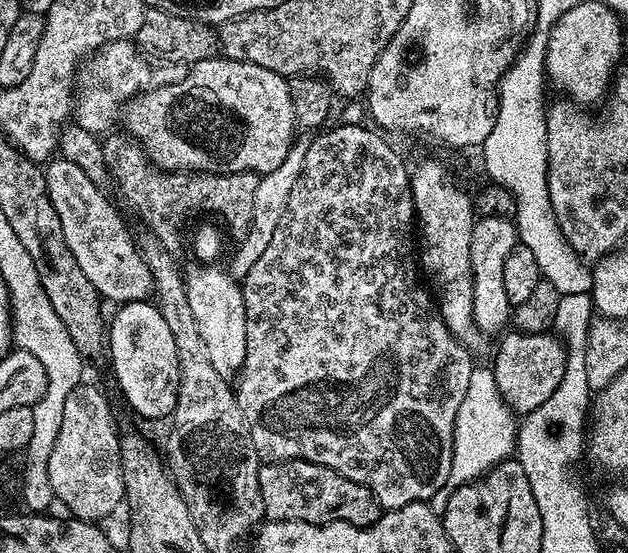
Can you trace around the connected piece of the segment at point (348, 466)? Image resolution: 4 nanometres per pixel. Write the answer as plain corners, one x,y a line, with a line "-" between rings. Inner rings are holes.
339,125
336,129
331,128
327,127
316,132
308,140
305,163
301,167
296,186
293,187
292,194
289,195
288,206
285,207
284,214
281,215
280,222
277,223
277,229
273,232
273,239
270,240
269,247
266,248
265,253
261,255
257,263
253,264
249,273
241,280
241,288
245,313
249,313
249,317
245,317
245,319
255,321
255,325
265,325
265,321
271,321
273,317
277,319
279,313
331,313
331,327
327,327
331,331
327,331
327,335
329,333
339,333
339,339
337,341
333,339
333,345
337,343
339,347
337,349
333,347
331,357
323,355
323,361
327,359
327,367
321,367
321,371
317,367
317,375
319,375
319,379
321,377
335,377
335,379
343,377
347,383
337,383
335,381
331,385
341,385
345,389
347,397
319,397
319,391
315,391
315,389
301,391
301,393
293,395
291,401
287,403
283,427
279,425
279,419
275,419
275,417
279,417
279,413
275,411
273,419
267,417
267,421
263,421
261,427
255,425
253,443
257,447
260,458
267,461
308,461
309,463
317,463
345,475
345,479
353,479
353,483
366,485
370,493
379,501
380,510
390,511
405,507
414,501
430,502
431,497
437,495
437,491
445,488
449,467
453,463
453,427
457,419
457,407
461,407
461,399
465,399
465,391
469,387
469,375
473,368
472,354
449,331
449,327
445,327
443,316
439,314
428,286
421,280
421,269
417,264
417,241
413,236
413,230
416,228
417,222
415,220
415,204
411,194
409,165
407,169
406,163
399,158
398,151
387,142
390,140
374,128
371,128
372,130
366,129
363,125
-
341,339
345,339
345,345
347,345
347,371
329,371
329,361
331,359
333,359
333,365
343,365
343,359
341,359
341,343
343,341
-
337,425
345,425
349,429
351,427
363,427
363,429
357,429
357,433
353,429
351,433
345,433
347,437
343,437
343,433

